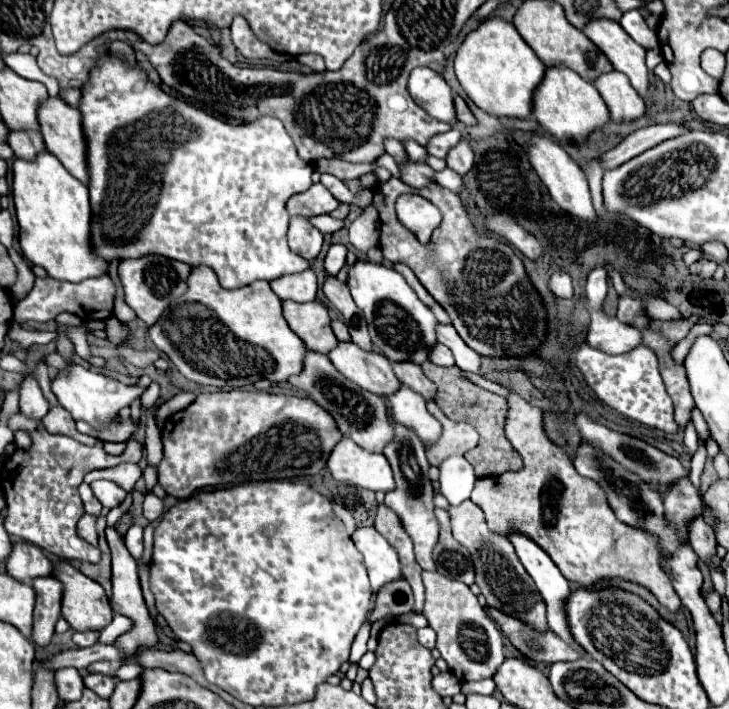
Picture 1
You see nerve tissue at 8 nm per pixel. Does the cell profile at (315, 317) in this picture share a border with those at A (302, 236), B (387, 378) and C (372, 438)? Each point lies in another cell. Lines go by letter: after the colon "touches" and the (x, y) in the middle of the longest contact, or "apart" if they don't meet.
A: apart
B: touches (333, 348)
C: touches (318, 352)

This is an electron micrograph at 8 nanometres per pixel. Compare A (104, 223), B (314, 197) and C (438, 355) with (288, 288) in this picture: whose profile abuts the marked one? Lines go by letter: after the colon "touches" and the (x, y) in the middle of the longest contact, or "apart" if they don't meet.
A: touches (289, 274)
B: apart
C: apart

